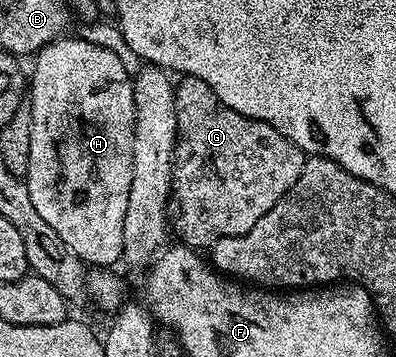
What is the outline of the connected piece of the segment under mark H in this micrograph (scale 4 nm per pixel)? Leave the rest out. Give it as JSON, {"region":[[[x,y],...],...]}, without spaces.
{"region":[[[60,38],[54,40],[52,44],[47,44],[41,51],[34,53],[35,69],[29,72],[29,103],[31,105],[31,133],[29,134],[29,166],[27,167],[27,175],[25,183],[29,190],[29,198],[33,200],[33,207],[37,210],[37,214],[41,214],[41,218],[45,218],[45,222],[49,222],[49,226],[53,226],[53,230],[57,230],[57,238],[61,238],[61,242],[65,242],[65,246],[69,246],[69,250],[73,250],[73,254],[77,254],[77,258],[82,260],[87,266],[115,266],[111,264],[120,263],[123,255],[123,231],[125,230],[125,206],[129,206],[129,186],[133,186],[133,138],[135,137],[135,103],[133,102],[133,76],[126,66],[122,64],[119,52],[116,49],[102,48],[99,44],[94,44],[91,40],[67,40],[68,38]]]}

